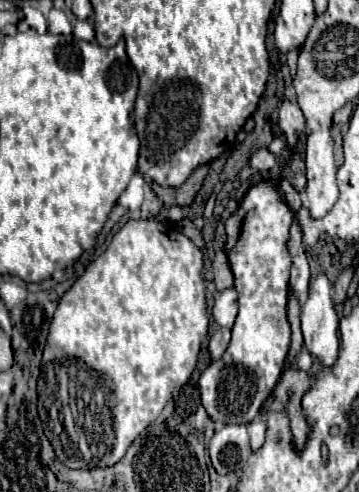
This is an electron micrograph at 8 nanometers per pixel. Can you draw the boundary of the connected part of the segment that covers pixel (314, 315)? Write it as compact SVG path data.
M320 272L316 278L310 280L310 294L308 300L302 304L302 332L304 332L304 346L306 350L320 360L322 366L334 364L338 356L338 316L334 310L334 302L330 296L330 282L324 272Z

